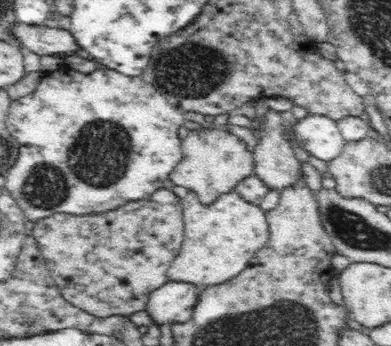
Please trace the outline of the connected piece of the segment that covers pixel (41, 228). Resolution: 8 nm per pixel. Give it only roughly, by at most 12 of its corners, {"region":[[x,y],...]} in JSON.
{"region":[[158,188],[31,231],[60,293],[102,318],[146,310],[185,238]]}

